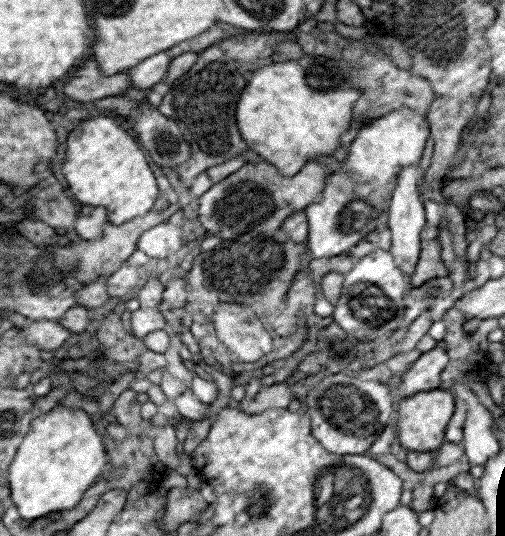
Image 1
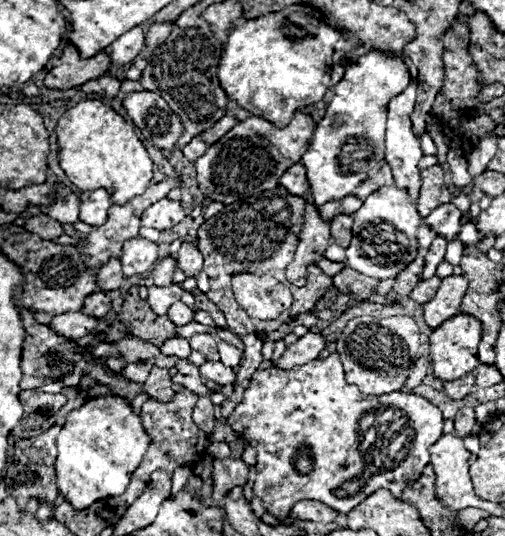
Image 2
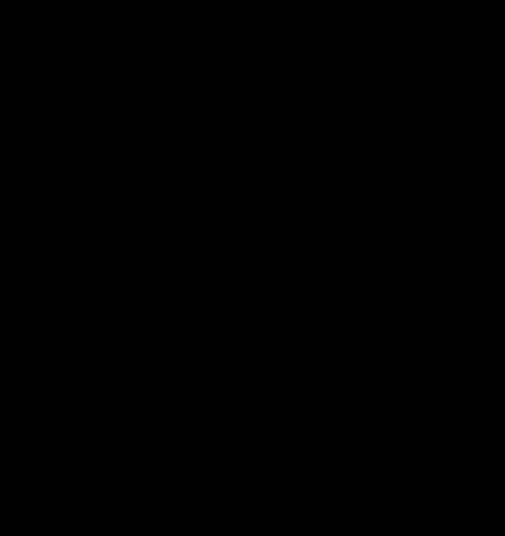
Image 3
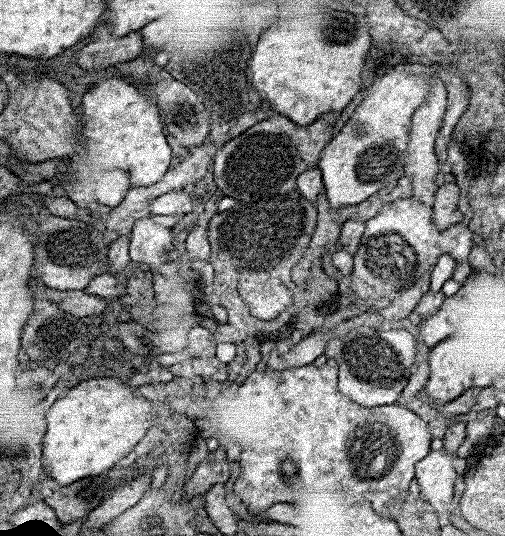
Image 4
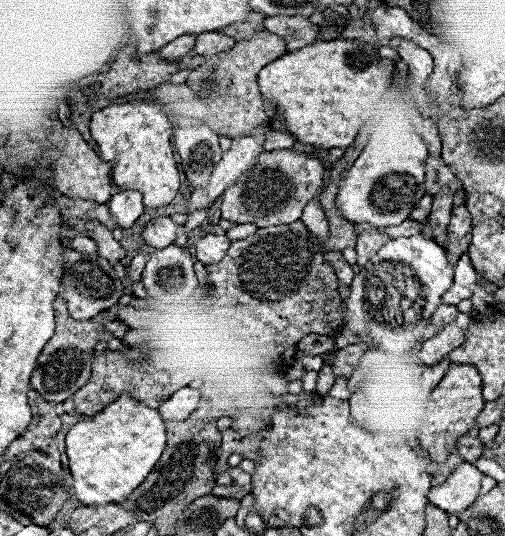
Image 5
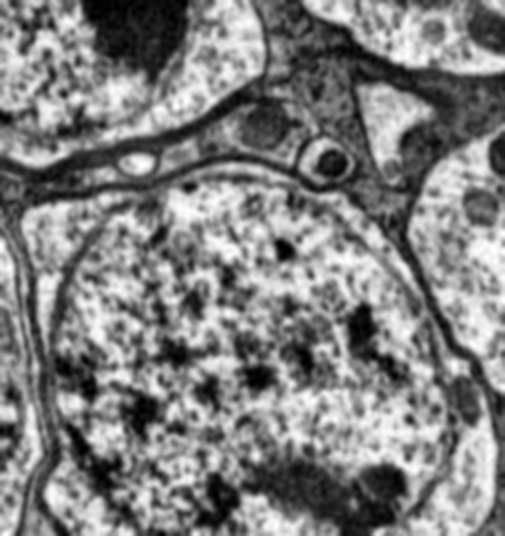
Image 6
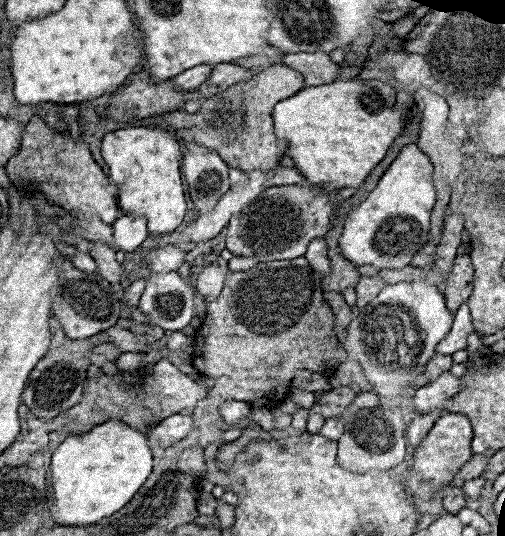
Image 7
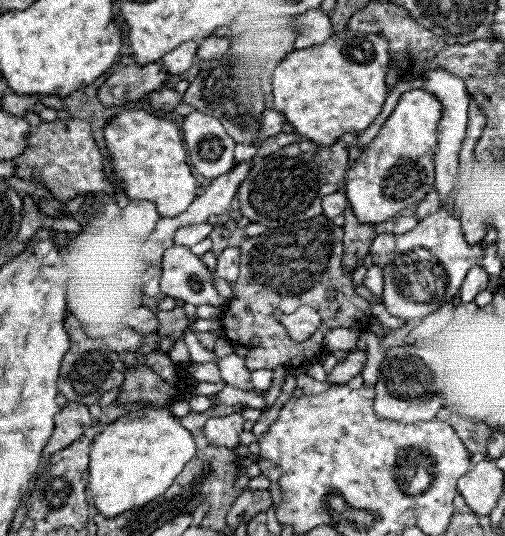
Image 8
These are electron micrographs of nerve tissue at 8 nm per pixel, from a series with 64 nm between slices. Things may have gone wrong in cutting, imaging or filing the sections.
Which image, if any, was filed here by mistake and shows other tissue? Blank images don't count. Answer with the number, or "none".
6

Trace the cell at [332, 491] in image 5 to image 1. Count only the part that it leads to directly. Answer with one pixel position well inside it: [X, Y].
[274, 453]

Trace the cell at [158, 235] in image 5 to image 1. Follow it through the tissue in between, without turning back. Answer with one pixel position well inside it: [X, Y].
[162, 242]

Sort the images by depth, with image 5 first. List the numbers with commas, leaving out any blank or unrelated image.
5, 7, 8, 4, 2, 1

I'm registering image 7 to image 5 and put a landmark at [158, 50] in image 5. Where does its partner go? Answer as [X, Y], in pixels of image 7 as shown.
[175, 77]

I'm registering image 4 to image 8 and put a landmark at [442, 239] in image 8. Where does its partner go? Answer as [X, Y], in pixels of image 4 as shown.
[414, 224]

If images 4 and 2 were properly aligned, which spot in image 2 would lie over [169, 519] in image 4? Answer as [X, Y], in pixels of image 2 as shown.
[190, 530]

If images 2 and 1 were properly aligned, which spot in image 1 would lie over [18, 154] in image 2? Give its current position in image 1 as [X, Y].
[26, 158]

